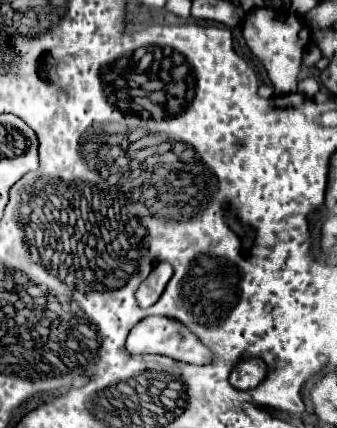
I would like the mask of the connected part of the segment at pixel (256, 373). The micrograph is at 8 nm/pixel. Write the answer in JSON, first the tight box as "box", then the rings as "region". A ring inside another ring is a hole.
{"box":[229,357,267,391],"region":[[[249,357],[249,359],[241,359],[233,367],[229,381],[235,389],[249,391],[249,389],[255,389],[257,385],[261,385],[261,381],[265,381],[265,377],[267,377],[267,365],[257,357]]]}

